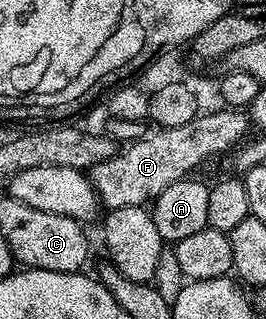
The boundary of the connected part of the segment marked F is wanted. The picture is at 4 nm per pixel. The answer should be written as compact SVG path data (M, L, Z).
M219 107L216 113L204 112L195 117L185 127L172 129L156 128L155 133L148 132L141 141L132 141L124 151L105 159L105 163L97 163L89 171L91 186L97 191L100 202L108 210L121 207L146 206L154 202L165 187L184 180L202 161L223 153L233 145L238 146L244 140L249 118L246 112L237 109Z

